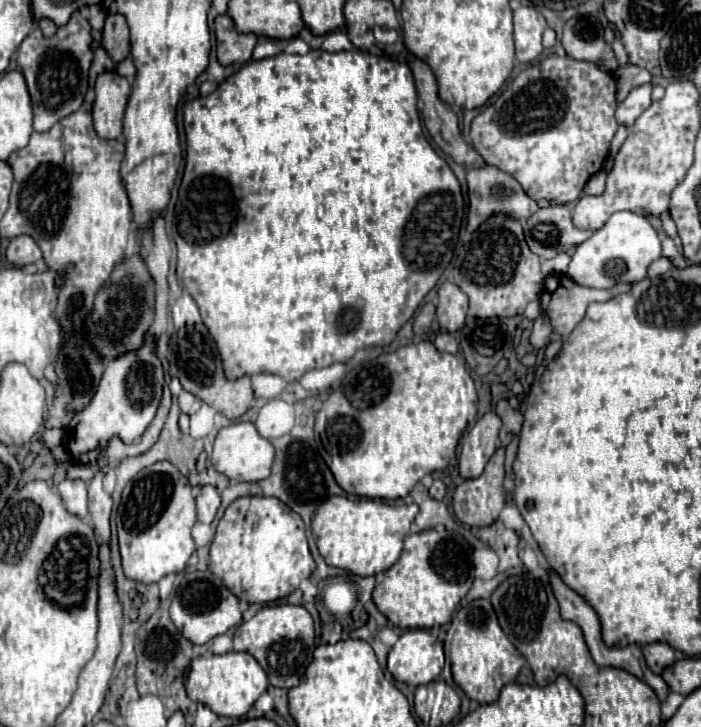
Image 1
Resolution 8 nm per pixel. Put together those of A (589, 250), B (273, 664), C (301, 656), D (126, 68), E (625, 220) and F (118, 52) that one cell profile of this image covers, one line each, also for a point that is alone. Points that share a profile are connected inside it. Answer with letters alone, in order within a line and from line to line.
A E
B C
D
F

